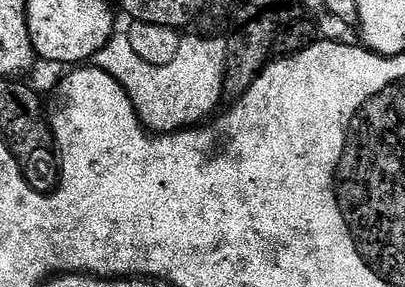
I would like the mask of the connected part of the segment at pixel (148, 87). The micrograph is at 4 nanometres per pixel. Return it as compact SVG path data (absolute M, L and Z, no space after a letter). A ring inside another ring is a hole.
M115 32L92 61L122 86L136 109L138 120L153 134L171 135L201 124L223 98L228 60L225 38L196 40L181 38L180 54L166 66L154 66L135 53L125 32Z

